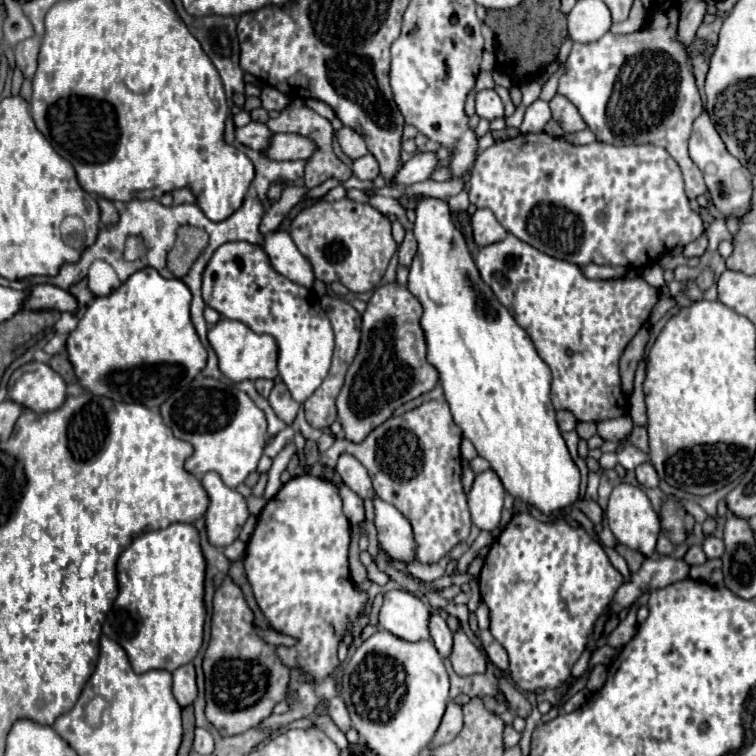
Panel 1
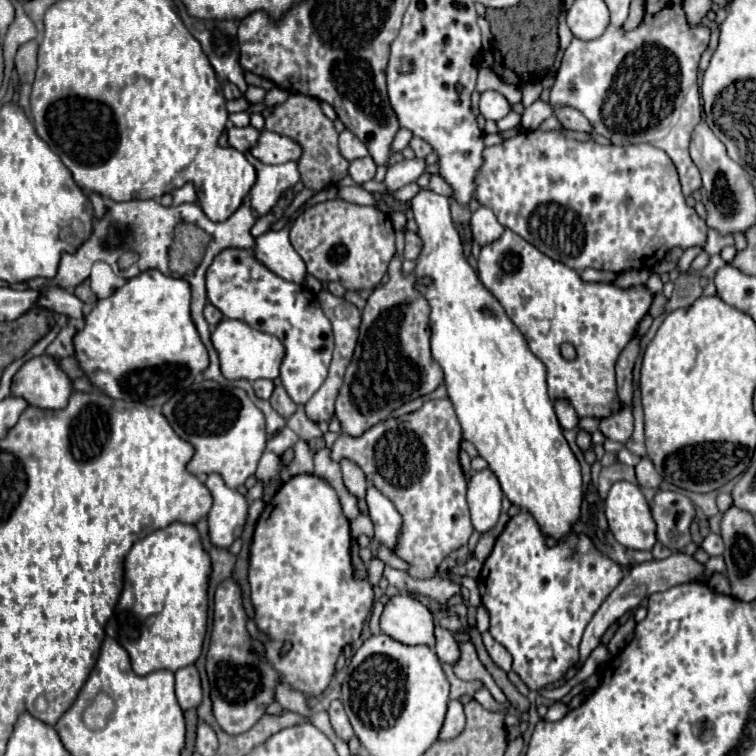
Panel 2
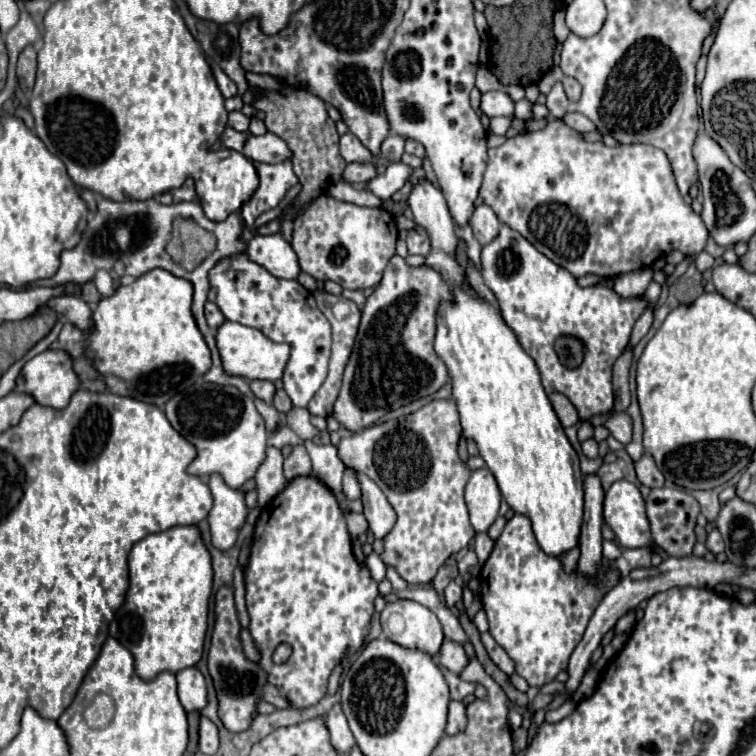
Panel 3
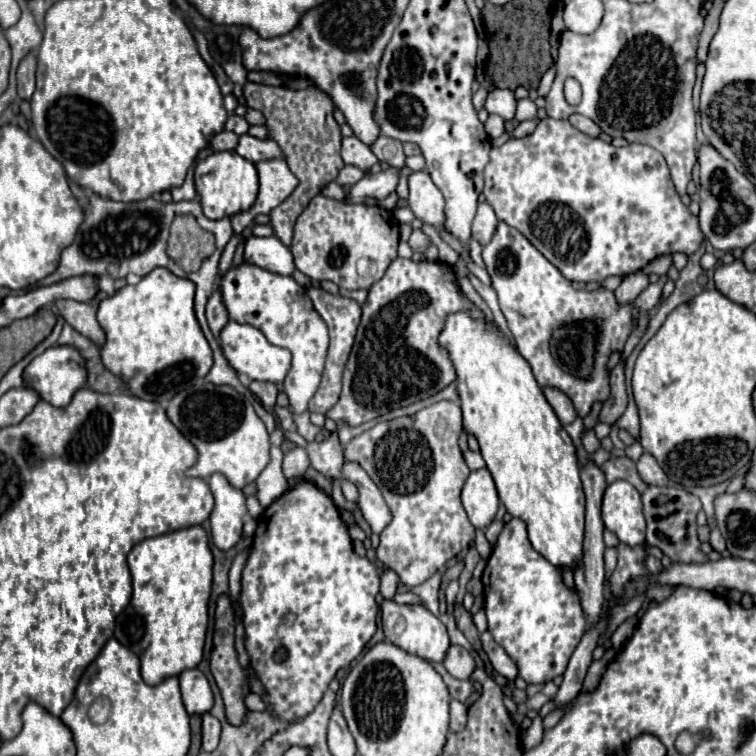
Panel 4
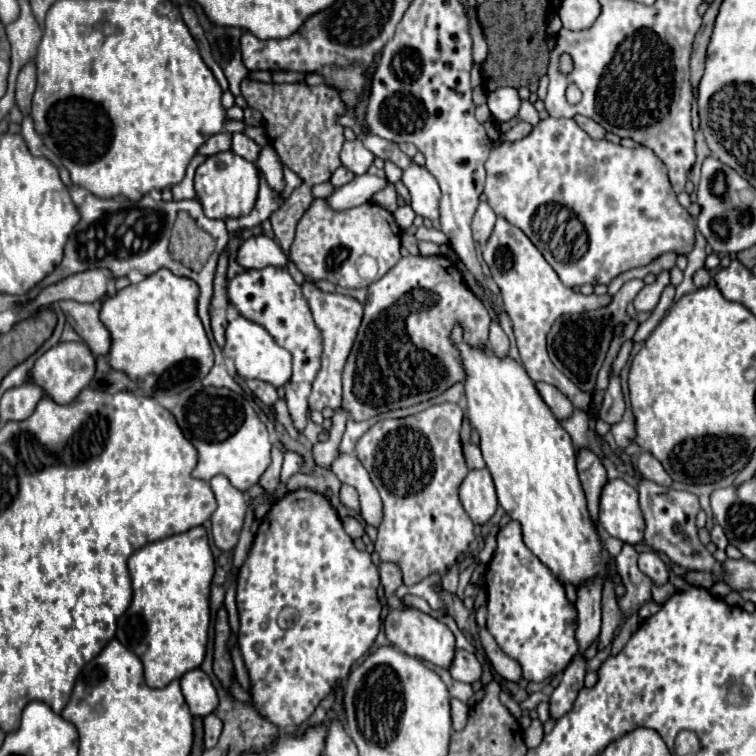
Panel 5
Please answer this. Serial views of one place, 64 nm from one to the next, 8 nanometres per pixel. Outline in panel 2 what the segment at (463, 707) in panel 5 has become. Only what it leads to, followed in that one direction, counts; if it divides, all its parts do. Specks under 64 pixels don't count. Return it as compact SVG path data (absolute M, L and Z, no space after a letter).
M452 700L452 702L448 704L446 720L444 720L444 726L442 726L438 738L440 738L440 740L452 740L452 738L456 738L456 736L464 730L464 722L466 722L466 718L464 718L464 708L462 708L462 704L460 704L458 700Z

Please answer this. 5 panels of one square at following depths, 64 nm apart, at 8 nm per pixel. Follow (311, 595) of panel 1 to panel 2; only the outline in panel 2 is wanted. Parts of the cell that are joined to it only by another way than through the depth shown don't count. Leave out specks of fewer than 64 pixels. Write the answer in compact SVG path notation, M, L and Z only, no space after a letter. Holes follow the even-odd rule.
M310 474L292 476L266 504L256 522L250 546L248 582L256 608L256 624L272 638L272 642L266 644L268 662L282 674L282 682L306 696L318 696L330 684L344 646L360 638L360 630L374 604L372 586L366 580L354 578L350 564L350 524L342 514L334 488L326 480ZM284 642L292 642L292 648L280 654Z

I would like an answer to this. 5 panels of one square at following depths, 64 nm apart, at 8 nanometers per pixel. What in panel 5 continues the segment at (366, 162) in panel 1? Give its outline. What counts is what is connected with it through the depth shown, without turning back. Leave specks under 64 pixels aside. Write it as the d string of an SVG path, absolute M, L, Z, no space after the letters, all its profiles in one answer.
M340 166L334 174L332 174L332 184L336 186L336 188L340 188L340 186L344 186L344 184L348 184L348 182L352 182L354 180L354 172L348 172L348 168L344 168L344 166Z

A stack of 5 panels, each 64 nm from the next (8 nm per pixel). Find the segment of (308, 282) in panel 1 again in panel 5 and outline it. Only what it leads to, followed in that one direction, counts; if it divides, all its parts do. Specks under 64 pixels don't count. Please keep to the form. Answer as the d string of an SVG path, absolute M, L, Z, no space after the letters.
M262 234L262 236L250 236L248 240L242 242L242 246L238 250L238 262L246 270L250 270L250 268L258 270L258 268L266 268L266 266L286 268L288 256L280 248L280 244L276 244L274 238L268 238Z

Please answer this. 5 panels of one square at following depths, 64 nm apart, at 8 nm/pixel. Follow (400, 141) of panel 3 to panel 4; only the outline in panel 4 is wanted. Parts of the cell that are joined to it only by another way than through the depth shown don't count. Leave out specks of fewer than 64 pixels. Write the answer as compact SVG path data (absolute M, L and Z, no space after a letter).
M380 136L374 146L372 146L372 152L376 154L376 158L380 162L386 162L390 166L396 166L396 168L402 168L404 166L404 152L402 152L402 142L400 140L392 140L388 136Z

